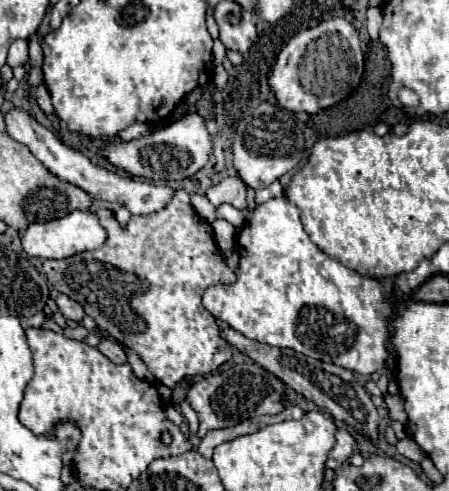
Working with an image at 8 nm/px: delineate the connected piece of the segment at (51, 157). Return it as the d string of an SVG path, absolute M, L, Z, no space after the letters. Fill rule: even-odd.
M13 107L7 115L5 115L5 125L7 125L7 133L29 147L29 151L51 171L55 173L59 179L69 181L81 189L85 189L89 195L93 195L95 199L105 199L105 201L113 201L113 203L121 203L125 205L133 215L147 215L151 211L159 211L163 209L171 195L173 189L171 187L163 187L163 185L153 185L147 181L139 181L133 177L121 177L117 173L111 173L99 165L93 165L83 153L67 147L61 143L59 137L55 137L49 129L45 129L43 125L39 125L25 109L21 107Z

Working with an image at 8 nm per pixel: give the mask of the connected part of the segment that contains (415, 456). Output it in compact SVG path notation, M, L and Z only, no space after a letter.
M411 438L400 440L396 445L396 449L401 455L413 461L414 463L420 463L426 456L426 454Z

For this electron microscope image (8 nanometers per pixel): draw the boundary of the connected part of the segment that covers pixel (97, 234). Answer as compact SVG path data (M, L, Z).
M73 211L61 219L53 219L47 223L31 223L21 237L21 245L27 251L27 255L33 255L37 259L65 259L75 253L97 249L105 243L105 231L99 225L97 217L89 211Z

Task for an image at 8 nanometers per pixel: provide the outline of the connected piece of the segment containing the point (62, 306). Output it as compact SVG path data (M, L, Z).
M59 295L57 297L57 307L59 311L65 315L65 319L71 319L71 321L81 321L85 317L85 311L79 303L75 303L73 299L69 299L67 295Z

